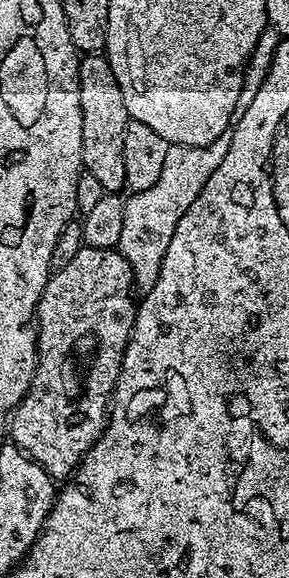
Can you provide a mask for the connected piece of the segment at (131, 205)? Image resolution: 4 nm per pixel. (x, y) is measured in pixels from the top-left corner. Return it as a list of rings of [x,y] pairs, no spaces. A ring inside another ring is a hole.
[[[169,145],[166,160],[162,163],[162,172],[158,175],[158,184],[145,190],[129,193],[124,198],[122,212],[122,230],[118,249],[126,260],[137,287],[147,288],[154,284],[178,220],[194,204],[198,192],[210,178],[210,172],[222,162],[224,146],[173,146]]]

